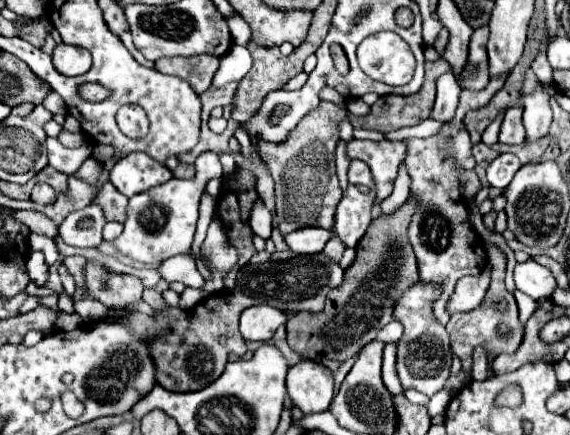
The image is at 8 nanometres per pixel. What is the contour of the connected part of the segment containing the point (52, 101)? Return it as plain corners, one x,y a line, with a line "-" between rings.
53,91
47,93
47,99
43,101
43,107
45,107
47,111
51,111
51,113
65,113
65,103
63,103
63,99
61,99
57,93
53,93

